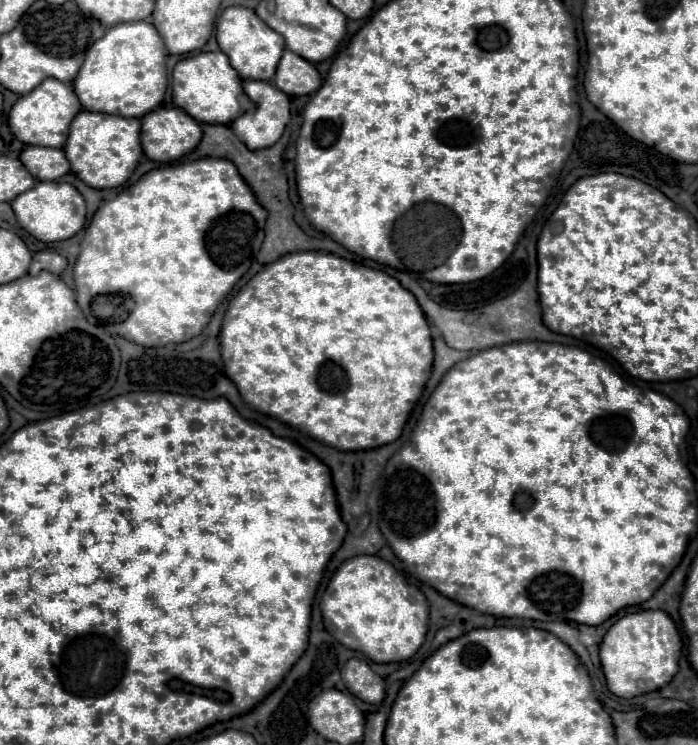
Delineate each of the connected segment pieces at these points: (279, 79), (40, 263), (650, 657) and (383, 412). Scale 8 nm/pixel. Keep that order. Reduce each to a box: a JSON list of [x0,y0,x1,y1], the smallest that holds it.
[[275,51,321,97],[29,251,67,275],[601,611,681,697],[221,251,433,451]]

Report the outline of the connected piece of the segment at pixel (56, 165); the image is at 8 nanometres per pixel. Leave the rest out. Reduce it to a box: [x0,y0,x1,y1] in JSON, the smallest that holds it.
[21,147,69,181]

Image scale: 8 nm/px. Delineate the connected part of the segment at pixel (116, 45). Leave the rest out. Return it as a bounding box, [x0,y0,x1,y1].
[73,21,167,117]

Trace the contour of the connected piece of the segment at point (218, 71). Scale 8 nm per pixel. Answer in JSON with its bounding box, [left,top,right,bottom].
[173,53,251,125]

